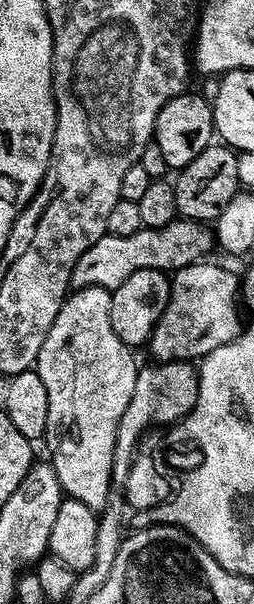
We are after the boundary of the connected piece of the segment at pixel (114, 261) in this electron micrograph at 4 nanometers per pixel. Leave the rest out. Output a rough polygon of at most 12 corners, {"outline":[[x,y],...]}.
{"outline":[[177,218],[104,235],[71,287],[114,290],[134,270],[175,274],[214,248],[207,223]]}

